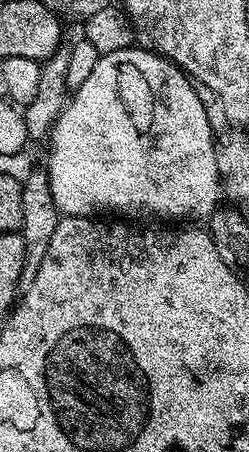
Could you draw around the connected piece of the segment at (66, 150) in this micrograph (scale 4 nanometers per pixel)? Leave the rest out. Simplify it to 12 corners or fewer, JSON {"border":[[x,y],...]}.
{"border":[[100,55],[50,130],[65,217],[221,200],[197,86]]}

